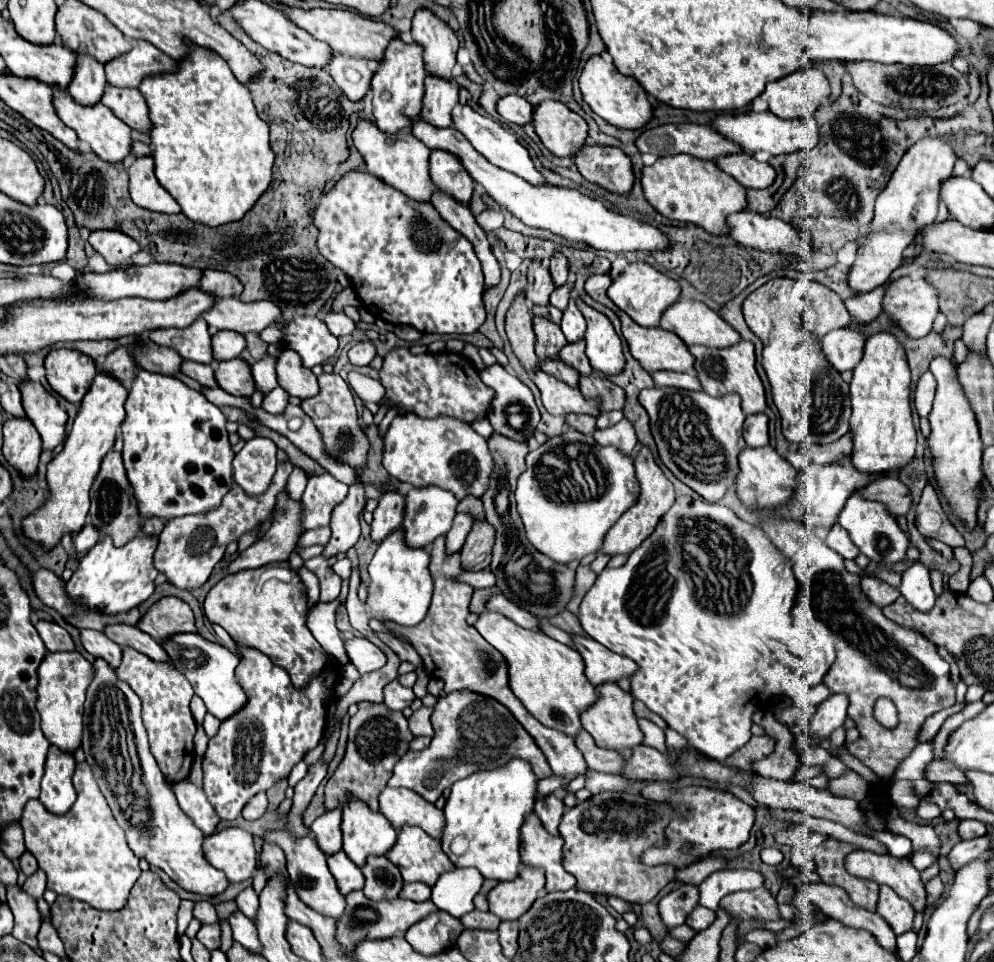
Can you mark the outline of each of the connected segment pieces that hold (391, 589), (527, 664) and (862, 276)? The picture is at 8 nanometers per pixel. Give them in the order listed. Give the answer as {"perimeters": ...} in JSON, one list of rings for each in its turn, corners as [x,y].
{"perimeters":[[[[395,530],[379,544],[373,560],[369,562],[369,584],[367,584],[367,600],[365,606],[371,610],[371,618],[379,622],[393,622],[397,626],[415,626],[425,618],[429,610],[429,596],[433,592],[433,578],[429,572],[429,554],[423,548],[405,548],[405,540],[401,530]]],[[[481,612],[473,626],[495,650],[505,656],[509,666],[509,688],[521,704],[543,726],[575,736],[581,730],[579,714],[597,700],[595,686],[585,678],[581,656],[577,656],[573,648],[563,646],[541,632],[525,630],[497,612]]],[[[925,138],[909,148],[887,188],[877,196],[875,218],[871,220],[869,232],[863,236],[857,248],[857,258],[847,274],[847,286],[853,292],[867,294],[877,286],[887,284],[891,272],[903,264],[905,250],[913,244],[917,232],[935,220],[941,184],[951,176],[955,160],[957,158],[945,140]]]]}

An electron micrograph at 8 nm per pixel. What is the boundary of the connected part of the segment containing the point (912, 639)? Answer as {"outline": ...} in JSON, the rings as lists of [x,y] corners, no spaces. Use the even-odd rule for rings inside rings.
{"outline":[[[769,516],[769,518],[763,518],[759,526],[769,536],[769,540],[793,562],[795,574],[797,574],[797,578],[801,582],[801,594],[805,596],[805,600],[809,600],[813,614],[835,636],[837,660],[833,662],[833,666],[825,674],[823,682],[829,686],[829,690],[833,694],[845,694],[849,698],[855,698],[855,708],[871,708],[871,714],[857,714],[855,716],[857,730],[859,730],[861,736],[859,736],[857,742],[847,744],[845,748],[855,758],[859,758],[865,766],[869,766],[879,778],[891,780],[897,766],[899,766],[899,762],[905,760],[913,752],[913,748],[919,744],[917,736],[919,736],[919,732],[923,728],[923,722],[931,714],[939,712],[941,708],[947,708],[947,706],[955,704],[955,684],[951,682],[951,676],[949,676],[949,664],[937,654],[937,648],[935,648],[935,644],[931,640],[927,640],[923,634],[919,634],[919,632],[915,632],[911,628],[905,628],[905,626],[899,626],[899,624],[891,622],[889,618],[883,616],[881,608],[877,608],[875,604],[869,604],[869,600],[865,600],[865,594],[859,588],[861,576],[849,574],[843,568],[841,556],[837,556],[837,552],[827,548],[821,538],[811,536],[807,532],[805,524],[801,524],[797,520],[781,520],[777,516]],[[877,698],[889,698],[897,706],[899,724],[897,724],[895,730],[883,728],[873,718],[873,704],[875,704]]]}

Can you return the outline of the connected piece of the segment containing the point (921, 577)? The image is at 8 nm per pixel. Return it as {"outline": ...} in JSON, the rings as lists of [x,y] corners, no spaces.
{"outline":[[[915,562],[911,568],[903,572],[903,582],[899,590],[901,590],[901,596],[905,596],[905,600],[921,612],[927,612],[935,604],[929,570],[921,562]]]}

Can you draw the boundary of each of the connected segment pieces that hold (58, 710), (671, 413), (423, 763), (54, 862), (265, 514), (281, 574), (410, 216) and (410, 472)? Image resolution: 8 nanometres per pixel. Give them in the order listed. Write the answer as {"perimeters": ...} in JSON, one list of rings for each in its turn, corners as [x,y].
{"perimeters":[[[[49,652],[41,662],[39,670],[39,698],[37,712],[41,714],[41,728],[47,740],[61,748],[63,752],[73,754],[81,746],[83,736],[83,702],[89,686],[89,676],[93,666],[79,652]]],[[[647,388],[637,400],[647,410],[661,462],[707,502],[719,502],[737,476],[737,452],[745,446],[745,414],[737,394],[709,396],[679,388]]],[[[451,692],[439,698],[431,722],[435,730],[431,744],[421,752],[409,750],[405,756],[401,756],[401,760],[395,764],[395,772],[389,780],[389,786],[403,786],[415,790],[427,802],[435,804],[437,798],[457,780],[467,778],[479,770],[501,768],[513,758],[529,762],[537,780],[549,778],[553,774],[535,740],[497,700],[489,700],[487,696],[477,696],[473,692]]],[[[77,764],[73,778],[77,800],[67,814],[51,814],[39,800],[29,800],[21,816],[25,846],[37,858],[39,868],[45,870],[49,890],[83,900],[97,910],[123,910],[129,890],[141,874],[139,860],[129,850],[121,826],[113,820],[89,764]]],[[[283,462],[277,466],[277,472],[273,476],[275,486],[269,486],[263,494],[249,496],[239,486],[233,486],[223,496],[223,502],[217,508],[213,508],[209,512],[193,514],[193,516],[181,516],[177,520],[167,522],[163,532],[159,534],[157,552],[153,554],[155,568],[161,574],[165,574],[173,586],[177,586],[181,590],[195,590],[195,588],[203,586],[207,582],[207,578],[211,576],[215,564],[223,558],[227,544],[239,540],[241,534],[249,532],[259,522],[265,522],[269,518],[269,512],[273,510],[273,506],[277,502],[277,494],[285,490],[285,484],[287,484],[287,478],[291,472],[293,472],[293,464]]],[[[269,564],[225,576],[207,592],[203,612],[211,624],[225,628],[241,646],[255,648],[269,656],[275,666],[281,666],[291,676],[297,688],[305,688],[313,676],[331,662],[307,628],[305,586],[298,574],[285,564]]],[[[349,172],[331,190],[327,190],[321,196],[319,208],[315,212],[315,224],[319,228],[319,240],[317,240],[319,252],[335,268],[343,270],[353,280],[353,290],[357,292],[365,310],[371,312],[373,316],[377,316],[385,322],[391,322],[391,324],[407,324],[407,326],[413,326],[419,332],[427,332],[427,334],[473,334],[485,322],[483,272],[481,272],[481,264],[477,264],[473,246],[469,244],[469,240],[465,240],[465,236],[457,236],[457,232],[453,232],[453,228],[449,228],[449,224],[445,224],[445,220],[441,220],[437,210],[429,208],[429,204],[411,204],[411,200],[405,200],[405,196],[401,196],[401,192],[387,186],[383,180],[369,176],[367,172]]],[[[405,414],[395,416],[385,434],[383,468],[399,482],[415,488],[439,486],[453,492],[457,500],[463,500],[465,496],[481,498],[487,492],[489,478],[493,474],[493,458],[489,454],[487,440],[469,424],[447,420],[447,416],[437,420],[421,420],[419,416]]]]}

